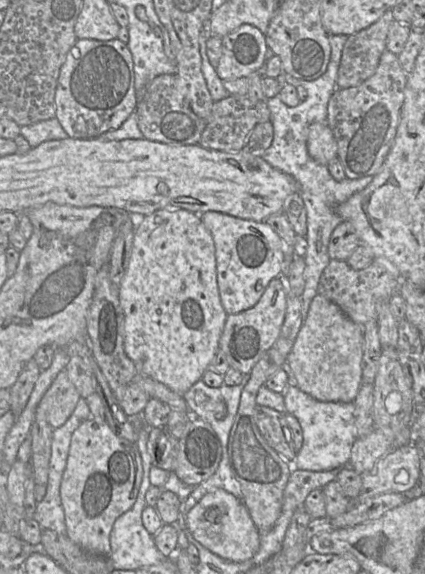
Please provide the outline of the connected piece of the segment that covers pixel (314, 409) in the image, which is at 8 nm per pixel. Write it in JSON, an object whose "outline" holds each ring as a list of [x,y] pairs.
{"outline":[[[291,384],[281,394],[286,412],[297,418],[303,431],[302,447],[290,462],[292,469],[318,472],[349,465],[351,449],[357,439],[354,402],[321,402]]]}

